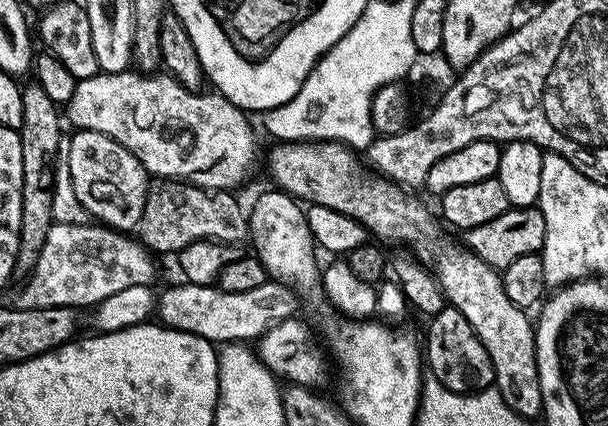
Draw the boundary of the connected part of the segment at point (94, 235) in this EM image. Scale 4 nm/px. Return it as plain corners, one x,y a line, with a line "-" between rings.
53,222
49,227
38,263
16,301
22,309
93,308
102,299
129,287
151,286
156,277
153,254
135,238
123,232
94,223
62,224

